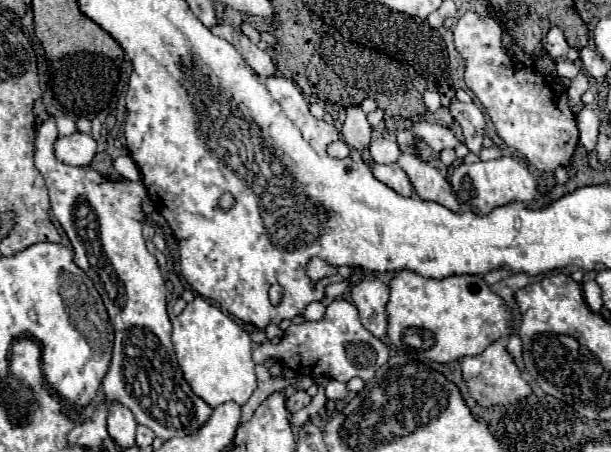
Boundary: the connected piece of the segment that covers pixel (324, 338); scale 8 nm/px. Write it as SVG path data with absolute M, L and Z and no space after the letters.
M338 298L326 308L326 314L320 322L292 324L278 344L260 344L254 350L252 360L254 364L264 364L266 358L276 358L294 372L310 374L314 378L330 376L340 382L348 382L350 378L360 376L362 380L370 380L376 370L388 362L388 346L362 326L358 310L352 302Z

